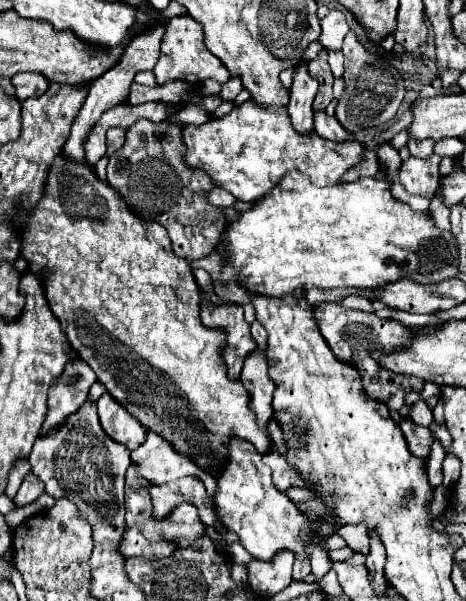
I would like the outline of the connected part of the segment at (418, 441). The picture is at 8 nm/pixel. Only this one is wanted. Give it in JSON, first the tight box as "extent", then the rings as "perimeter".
{"extent":[400,418,432,458],"perimeter":[[[404,418],[400,428],[402,428],[402,434],[406,436],[410,452],[418,454],[418,458],[428,458],[430,444],[432,444],[432,432],[428,428],[418,428],[410,418]]]}

